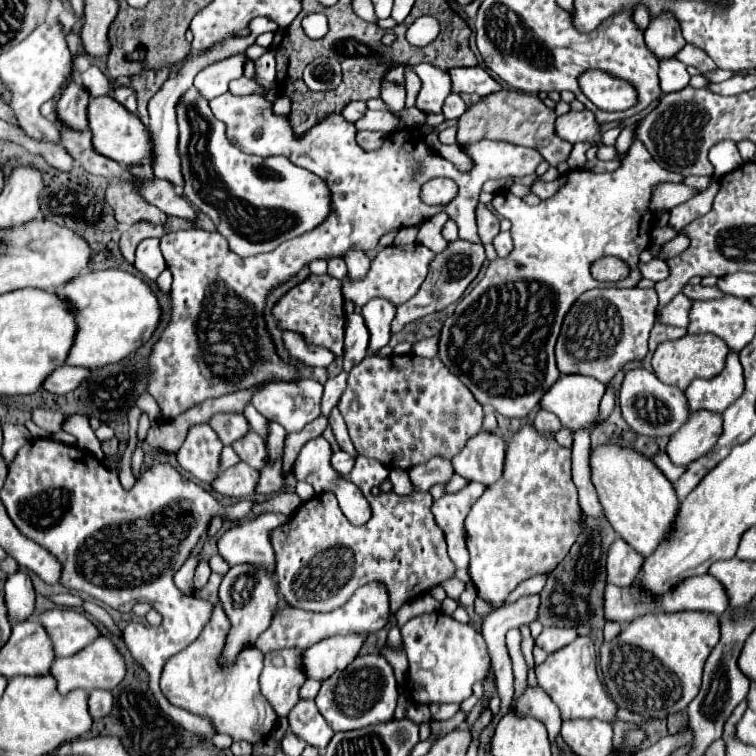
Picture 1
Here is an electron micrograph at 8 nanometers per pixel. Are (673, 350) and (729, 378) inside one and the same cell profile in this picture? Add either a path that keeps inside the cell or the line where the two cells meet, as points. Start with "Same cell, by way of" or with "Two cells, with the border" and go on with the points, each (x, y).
Two cells, with the border (685, 392), (686, 389), (696, 379), (702, 378), (710, 380), (716, 377), (716, 375), (719, 375), (724, 370), (727, 356), (731, 352)

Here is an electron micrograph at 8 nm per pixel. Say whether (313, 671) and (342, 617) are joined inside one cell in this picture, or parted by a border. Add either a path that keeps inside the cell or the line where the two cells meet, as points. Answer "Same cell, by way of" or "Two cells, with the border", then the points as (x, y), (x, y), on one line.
Two cells, with the border (303, 650), (309, 649), (310, 647), (312, 647), (313, 644), (319, 643), (322, 639), (337, 634), (364, 634), (367, 635), (369, 638)

